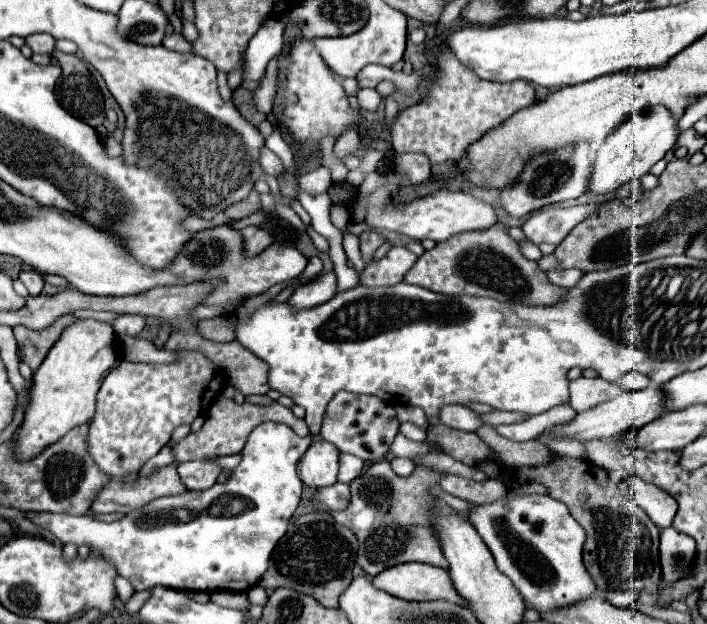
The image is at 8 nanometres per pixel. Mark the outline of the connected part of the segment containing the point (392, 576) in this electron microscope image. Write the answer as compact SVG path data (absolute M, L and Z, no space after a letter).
M399 564L383 570L373 578L375 588L389 592L401 600L411 602L431 602L431 600L447 600L459 606L467 606L467 602L455 592L455 586L445 568L437 568L431 564Z

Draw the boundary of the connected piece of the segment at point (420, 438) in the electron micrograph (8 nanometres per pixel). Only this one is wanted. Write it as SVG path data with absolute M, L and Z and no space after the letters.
M405 422L405 424L401 424L399 430L401 430L409 440L413 440L413 442L425 442L425 430L423 430L421 426L413 424L413 422Z

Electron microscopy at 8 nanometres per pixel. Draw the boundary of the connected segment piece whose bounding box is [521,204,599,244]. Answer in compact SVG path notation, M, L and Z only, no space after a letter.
M583 204L571 208L543 208L531 214L521 228L533 244L541 244L539 240L555 240L549 244L559 244L579 222L595 214L597 208L597 204Z

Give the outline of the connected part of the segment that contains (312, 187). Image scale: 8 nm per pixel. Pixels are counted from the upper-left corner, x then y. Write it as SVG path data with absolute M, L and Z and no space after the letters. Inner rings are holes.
M319 166L317 170L311 170L303 176L299 176L299 186L305 192L325 192L325 186L331 184L331 170L327 166Z

